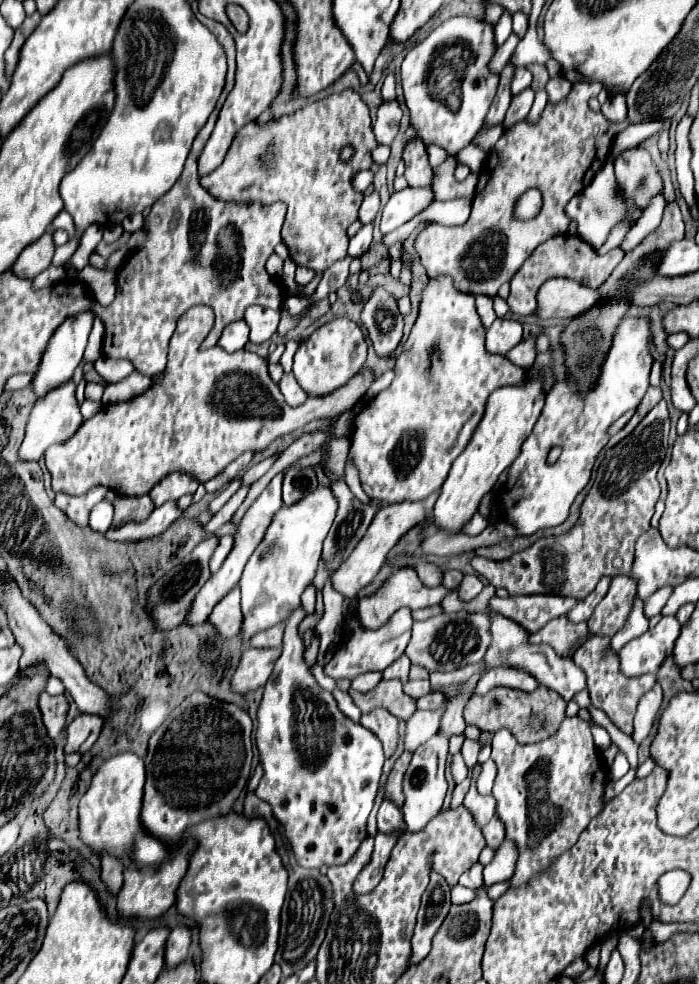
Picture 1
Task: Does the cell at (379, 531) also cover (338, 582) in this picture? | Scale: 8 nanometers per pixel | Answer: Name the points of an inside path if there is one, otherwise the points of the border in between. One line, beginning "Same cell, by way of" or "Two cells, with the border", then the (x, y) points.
Same cell, by way of (359, 559)

